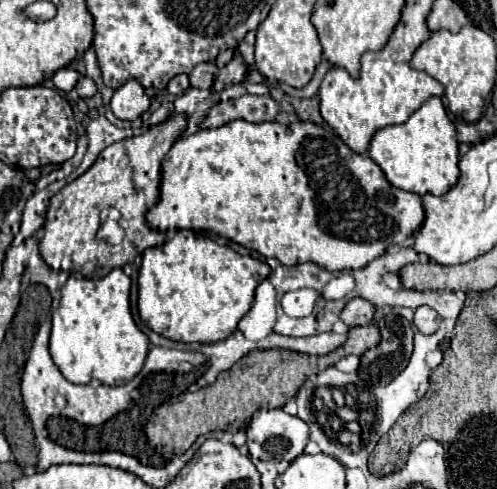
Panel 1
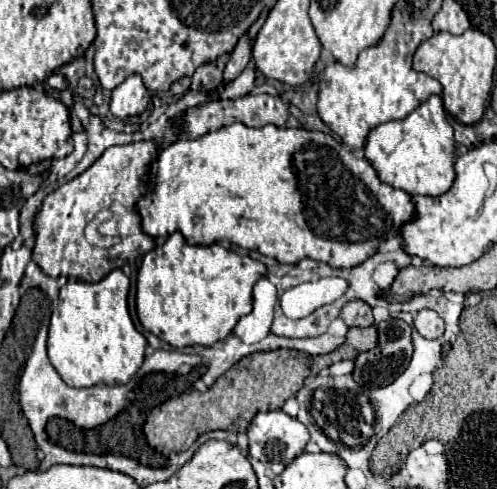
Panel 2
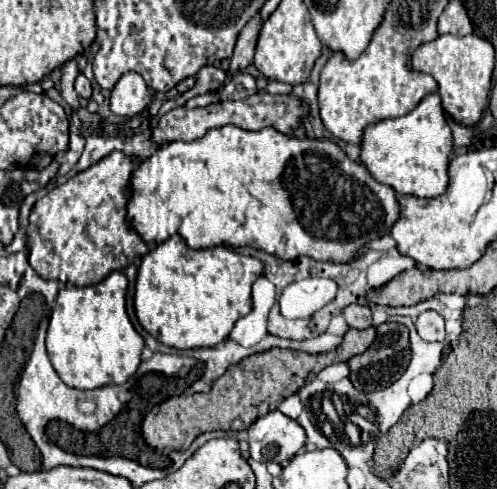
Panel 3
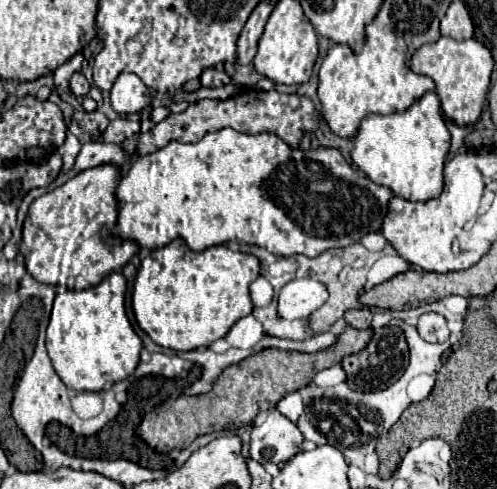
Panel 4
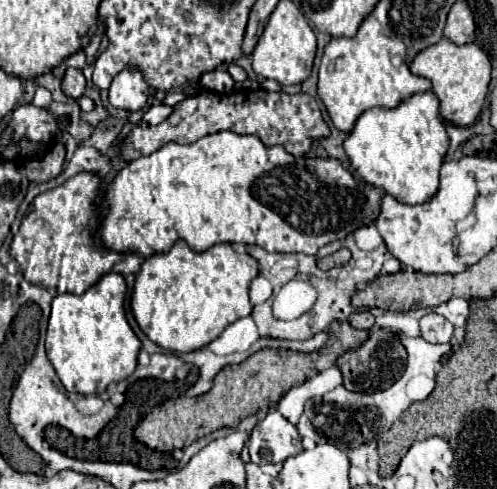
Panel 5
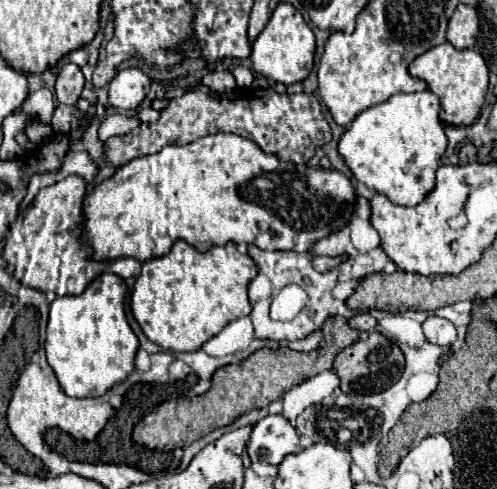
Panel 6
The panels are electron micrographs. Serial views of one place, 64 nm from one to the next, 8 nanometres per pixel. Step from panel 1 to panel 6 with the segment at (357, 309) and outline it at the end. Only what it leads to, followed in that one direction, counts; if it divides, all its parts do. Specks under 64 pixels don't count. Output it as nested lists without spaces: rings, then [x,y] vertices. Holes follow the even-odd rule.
[[[358,312],[358,314],[354,314],[350,320],[348,320],[348,324],[352,326],[352,328],[356,328],[356,330],[360,330],[360,332],[370,332],[370,330],[374,330],[376,328],[376,318],[372,318],[368,312]]]

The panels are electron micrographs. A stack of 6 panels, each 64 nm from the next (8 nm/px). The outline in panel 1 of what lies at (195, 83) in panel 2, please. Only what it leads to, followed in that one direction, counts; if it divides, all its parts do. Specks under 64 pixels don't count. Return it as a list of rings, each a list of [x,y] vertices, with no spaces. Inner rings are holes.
[[[212,62],[198,64],[194,68],[194,72],[190,74],[190,86],[194,86],[194,88],[206,88],[208,90],[208,88],[212,88],[216,74],[218,74],[216,64],[212,64]]]

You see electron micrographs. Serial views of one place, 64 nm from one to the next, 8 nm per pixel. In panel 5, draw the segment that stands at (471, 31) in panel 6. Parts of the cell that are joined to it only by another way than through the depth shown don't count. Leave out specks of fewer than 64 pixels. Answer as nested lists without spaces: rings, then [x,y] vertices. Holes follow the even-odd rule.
[[[456,2],[448,12],[448,18],[444,24],[444,36],[454,44],[468,44],[468,42],[474,42],[474,32],[476,32],[476,24],[468,4]]]

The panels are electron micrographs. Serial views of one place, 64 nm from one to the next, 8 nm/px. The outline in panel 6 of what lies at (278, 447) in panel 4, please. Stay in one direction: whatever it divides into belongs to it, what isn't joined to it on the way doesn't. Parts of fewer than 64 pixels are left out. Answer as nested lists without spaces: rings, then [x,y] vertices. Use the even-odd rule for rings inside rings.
[[[268,414],[252,428],[248,454],[252,462],[280,464],[284,456],[300,452],[296,428],[282,414]]]

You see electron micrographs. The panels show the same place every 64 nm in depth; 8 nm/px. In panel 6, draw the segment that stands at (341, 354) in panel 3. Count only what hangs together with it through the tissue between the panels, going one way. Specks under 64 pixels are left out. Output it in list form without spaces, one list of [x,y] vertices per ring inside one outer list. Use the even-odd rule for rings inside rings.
[[[342,316],[328,318],[324,322],[324,334],[326,334],[326,344],[322,344],[320,348],[312,352],[294,352],[290,348],[282,348],[280,358],[278,358],[278,352],[270,348],[262,348],[238,364],[228,364],[224,368],[218,368],[212,378],[212,388],[206,394],[196,396],[192,402],[188,402],[186,406],[182,404],[180,408],[174,408],[174,402],[164,402],[158,408],[154,408],[140,424],[136,424],[132,432],[134,442],[144,444],[146,448],[152,448],[152,450],[162,450],[162,452],[186,448],[194,440],[212,432],[214,428],[228,426],[238,416],[256,408],[264,408],[270,402],[282,398],[290,388],[294,388],[294,384],[298,386],[306,378],[316,376],[324,370],[330,370],[336,354],[360,338],[360,332],[352,330],[346,318]]]

